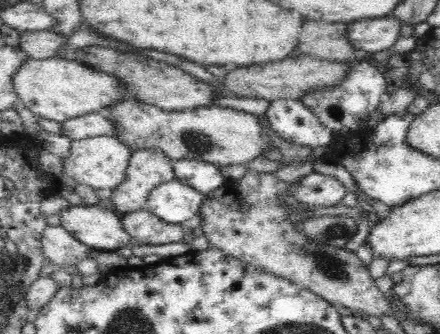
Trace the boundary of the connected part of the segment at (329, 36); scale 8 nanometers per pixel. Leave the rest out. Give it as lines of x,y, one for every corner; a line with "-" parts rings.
306,23
300,31
298,49
302,54
314,55
316,58
343,61
353,56
353,49
344,33
344,27
320,29
316,23

